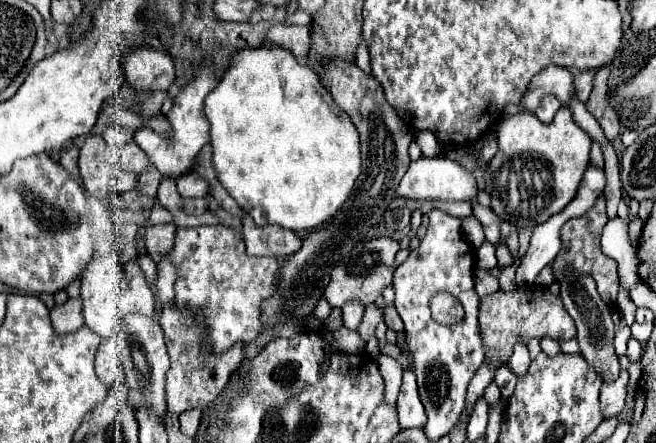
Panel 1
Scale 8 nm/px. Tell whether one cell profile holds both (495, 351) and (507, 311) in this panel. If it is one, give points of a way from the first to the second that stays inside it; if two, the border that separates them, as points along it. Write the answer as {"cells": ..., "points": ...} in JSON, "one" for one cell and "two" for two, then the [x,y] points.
{"cells":"one","points":[[507,331]]}

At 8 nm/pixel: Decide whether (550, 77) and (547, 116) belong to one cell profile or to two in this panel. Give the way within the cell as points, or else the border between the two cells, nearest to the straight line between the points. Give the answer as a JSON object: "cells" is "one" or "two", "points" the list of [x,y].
{"cells":"two","points":[[534,112],[539,107],[540,101],[546,95],[555,95],[560,100],[560,103],[562,105]]}

